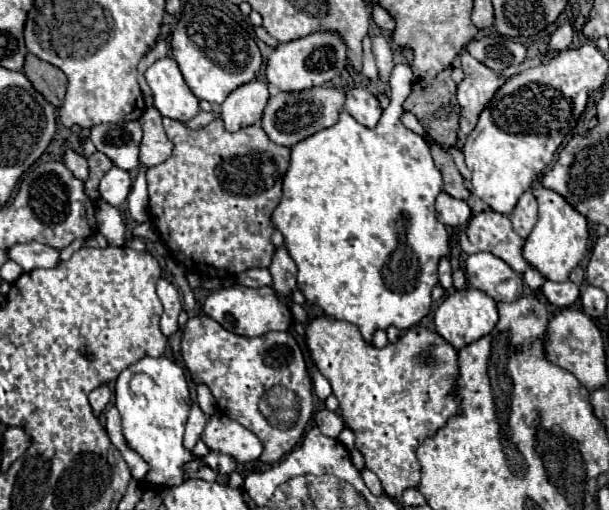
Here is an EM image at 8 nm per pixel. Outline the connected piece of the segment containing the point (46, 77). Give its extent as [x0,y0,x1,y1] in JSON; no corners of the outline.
[23,54,67,108]

